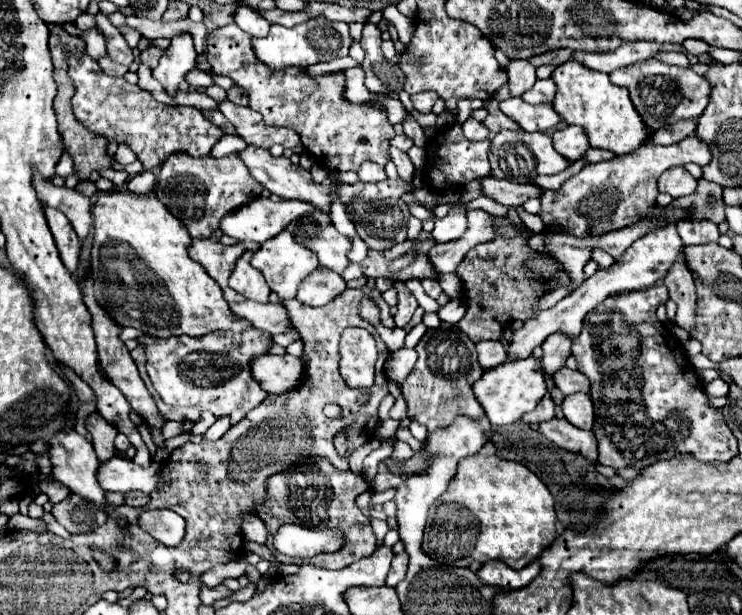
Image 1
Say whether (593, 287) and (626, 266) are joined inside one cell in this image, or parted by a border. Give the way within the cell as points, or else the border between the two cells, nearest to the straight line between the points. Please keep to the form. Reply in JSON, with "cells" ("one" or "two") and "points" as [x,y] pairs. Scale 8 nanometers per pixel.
{"cells":"one","points":[[611,284]]}

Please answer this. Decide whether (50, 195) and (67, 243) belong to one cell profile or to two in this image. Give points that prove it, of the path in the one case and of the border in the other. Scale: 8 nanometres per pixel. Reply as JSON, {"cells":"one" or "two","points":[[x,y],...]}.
{"cells":"two","points":[[45,206],[61,210],[68,217],[70,224],[74,227],[81,241]]}

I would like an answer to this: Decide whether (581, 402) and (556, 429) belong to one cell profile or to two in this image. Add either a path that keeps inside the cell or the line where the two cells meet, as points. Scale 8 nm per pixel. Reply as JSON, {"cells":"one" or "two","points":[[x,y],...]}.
{"cells":"two","points":[[564,418],[566,418],[566,420],[568,420],[570,424],[573,424],[578,428],[584,430],[593,430]]}

